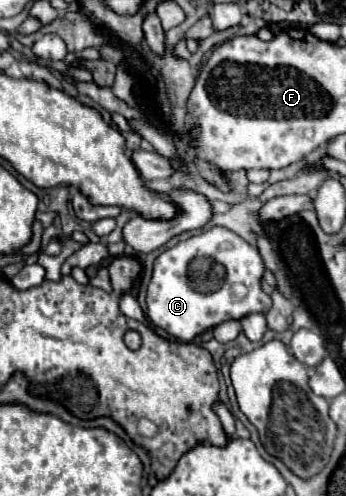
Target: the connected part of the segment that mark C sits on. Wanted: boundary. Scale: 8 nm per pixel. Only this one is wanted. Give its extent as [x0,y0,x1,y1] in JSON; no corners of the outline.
[145,226,271,342]

